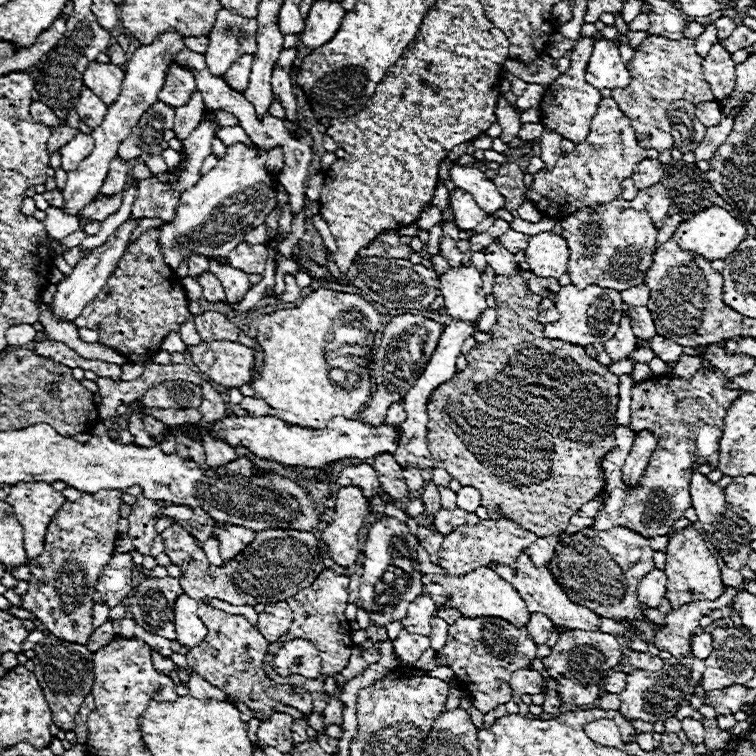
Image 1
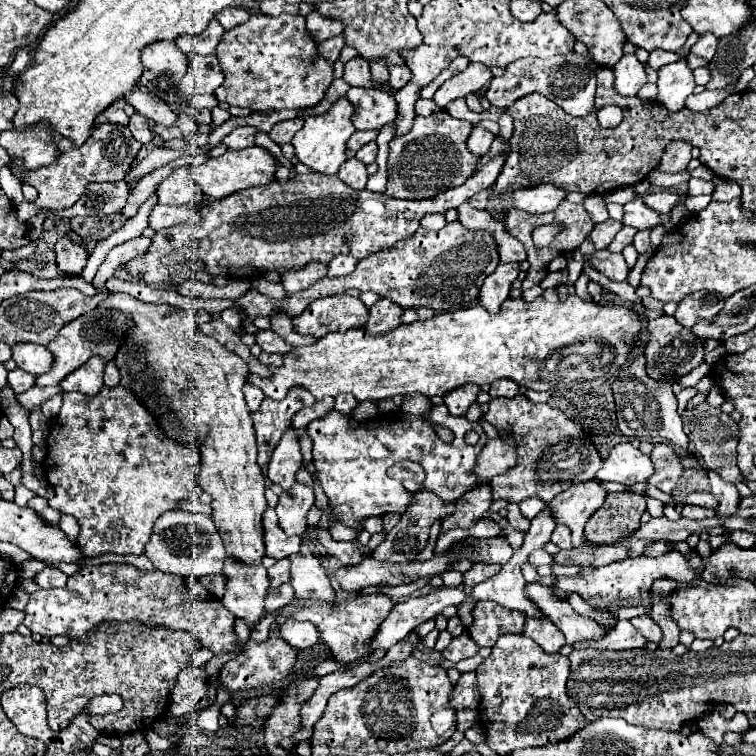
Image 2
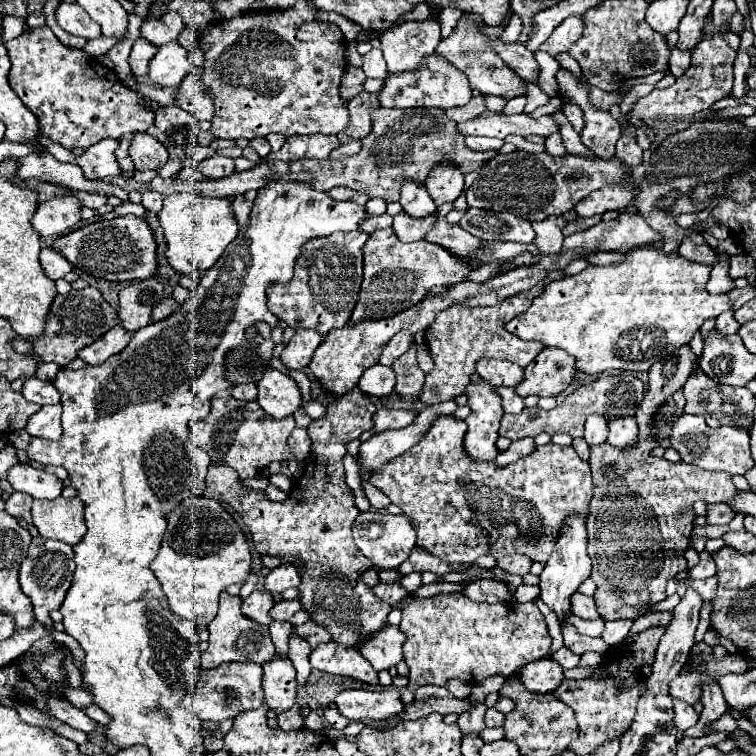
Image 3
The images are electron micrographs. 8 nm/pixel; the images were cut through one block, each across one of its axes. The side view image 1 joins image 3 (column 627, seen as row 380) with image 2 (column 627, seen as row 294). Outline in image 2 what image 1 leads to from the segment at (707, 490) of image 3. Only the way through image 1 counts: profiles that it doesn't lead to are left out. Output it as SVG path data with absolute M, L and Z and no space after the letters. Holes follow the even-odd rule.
M610 492L604 508L588 518L586 538L596 544L620 542L638 530L644 510L646 500L640 494Z

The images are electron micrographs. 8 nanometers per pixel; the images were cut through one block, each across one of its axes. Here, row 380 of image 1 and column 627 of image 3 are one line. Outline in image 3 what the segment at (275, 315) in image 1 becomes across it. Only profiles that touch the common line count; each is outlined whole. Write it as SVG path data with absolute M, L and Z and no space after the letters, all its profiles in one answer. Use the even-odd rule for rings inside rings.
M644 246L628 250L620 264L588 266L580 274L566 276L550 282L532 302L532 306L508 322L508 330L522 340L538 340L544 346L558 346L576 356L576 368L588 374L604 370L632 370L648 372L650 366L668 352L690 344L692 336L700 330L704 320L732 310L728 296L712 296L706 290L710 278L710 264L696 264L684 260L678 252L664 254L660 248Z

